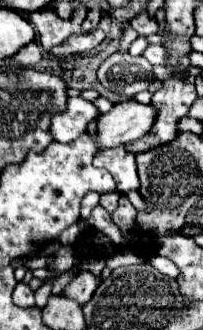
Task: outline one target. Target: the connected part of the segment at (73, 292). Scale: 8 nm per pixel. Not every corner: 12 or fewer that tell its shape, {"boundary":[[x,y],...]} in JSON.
{"boundary":[[81,271],[63,293],[79,305],[91,299],[101,277]]}

